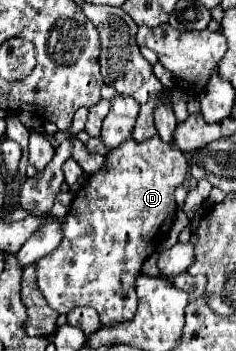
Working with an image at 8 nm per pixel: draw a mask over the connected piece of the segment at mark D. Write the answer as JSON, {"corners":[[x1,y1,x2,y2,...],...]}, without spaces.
{"corners":[[157,136,147,142,129,140,125,146,121,146,121,150,107,154,107,158,109,170,105,170,105,174,89,176,89,180,79,188,61,226,61,244,51,254,43,256,35,266,37,286,51,308,55,308,59,314,67,314,77,306,93,306,99,312,103,326,115,326,117,322,133,318,137,310,135,278,141,274,143,262,165,242,171,230,177,212,173,192,181,182,185,182,189,166,181,150,165,146,165,142,161,142]]}

